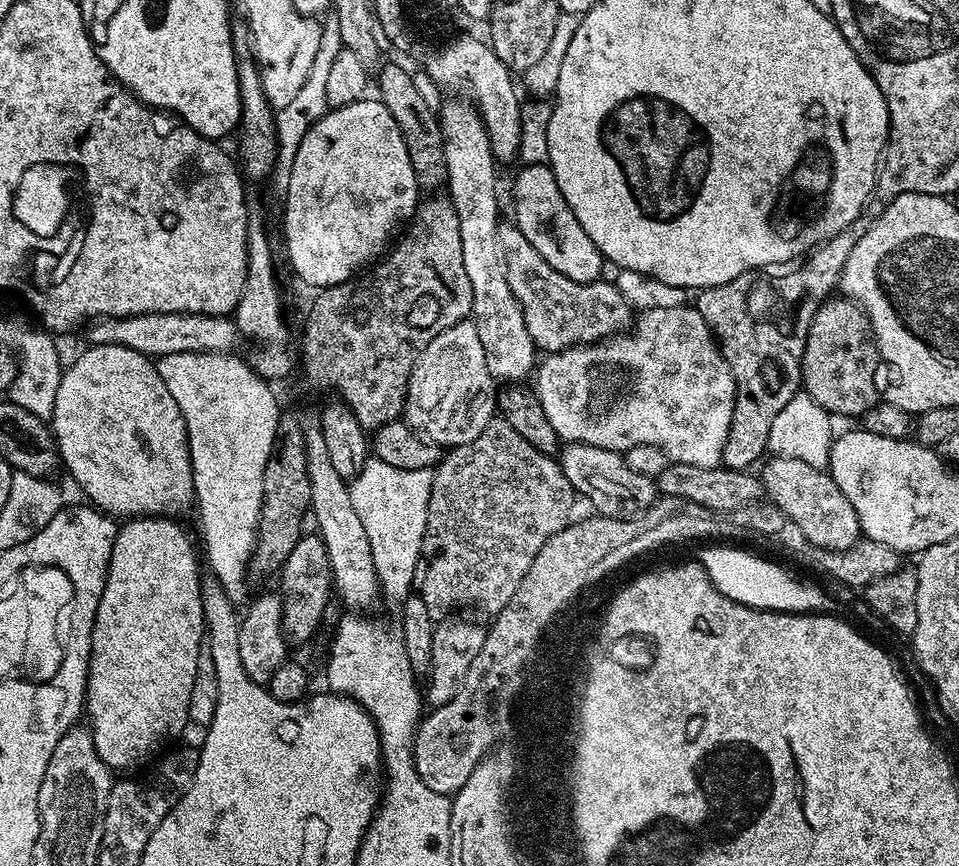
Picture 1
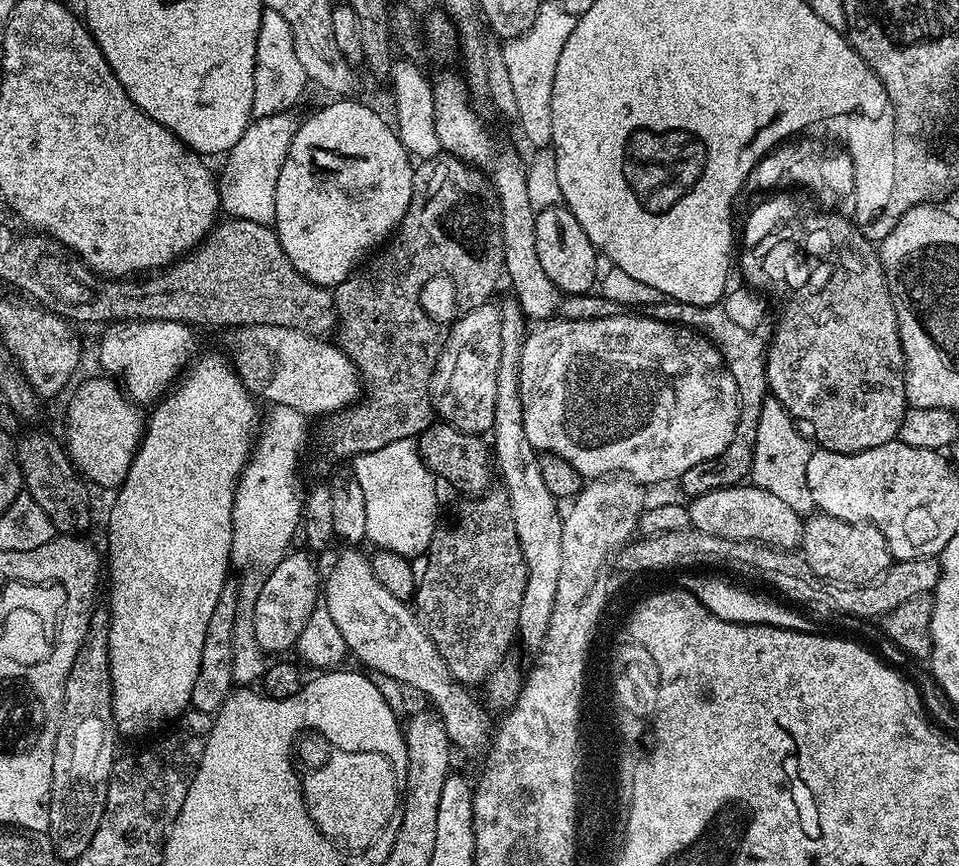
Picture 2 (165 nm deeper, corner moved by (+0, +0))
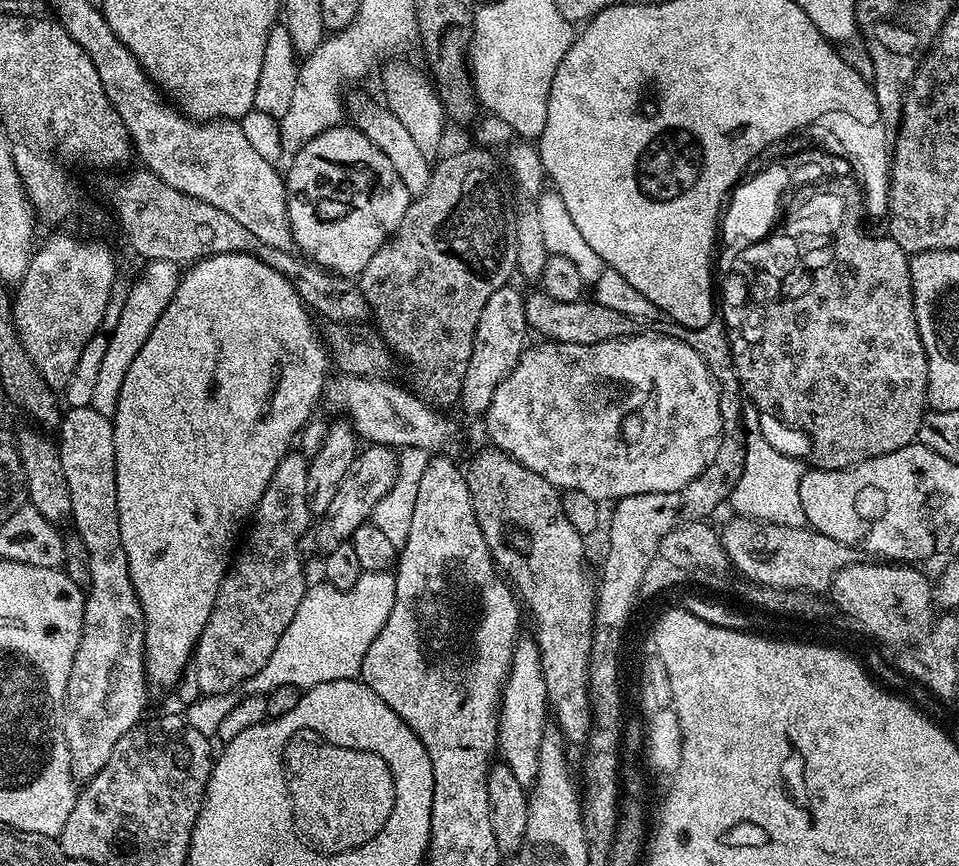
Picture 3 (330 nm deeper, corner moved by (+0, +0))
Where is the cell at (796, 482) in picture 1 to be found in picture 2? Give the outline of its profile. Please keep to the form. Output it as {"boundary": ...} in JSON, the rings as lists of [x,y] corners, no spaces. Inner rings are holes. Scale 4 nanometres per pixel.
{"boundary":[[[809,515],[803,521],[802,541],[802,555],[815,576],[836,586],[863,586],[881,579],[892,567],[894,557],[888,551],[884,536],[871,523],[857,526],[852,522],[837,520],[834,516],[815,515]]]}

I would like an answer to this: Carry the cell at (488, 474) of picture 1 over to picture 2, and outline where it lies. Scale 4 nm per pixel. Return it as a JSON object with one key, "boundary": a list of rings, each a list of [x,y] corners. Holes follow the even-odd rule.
{"boundary":[[[485,495],[472,498],[460,508],[460,525],[435,537],[426,553],[428,569],[419,577],[414,593],[414,611],[420,618],[430,642],[442,654],[442,662],[454,674],[456,681],[465,686],[483,685],[497,668],[501,667],[504,655],[512,640],[517,639],[518,610],[526,584],[526,566],[516,531],[512,525],[512,513],[503,495]]]}

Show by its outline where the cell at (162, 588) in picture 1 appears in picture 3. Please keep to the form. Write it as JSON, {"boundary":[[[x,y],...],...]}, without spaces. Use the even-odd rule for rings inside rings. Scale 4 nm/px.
{"boundary":[[[244,252],[208,256],[205,260],[197,260],[181,275],[176,293],[170,298],[166,310],[162,310],[162,318],[158,318],[142,350],[134,354],[130,370],[126,370],[116,411],[111,417],[114,430],[118,530],[122,534],[122,546],[126,550],[130,582],[134,586],[134,594],[138,594],[138,602],[144,615],[144,672],[153,689],[172,690],[180,683],[189,667],[192,653],[196,650],[198,638],[206,622],[210,622],[210,610],[214,610],[218,590],[222,586],[224,575],[228,573],[234,549],[237,547],[236,528],[243,526],[244,519],[246,524],[255,513],[262,494],[266,494],[270,478],[274,478],[274,470],[278,470],[278,462],[282,462],[282,458],[288,455],[293,447],[292,439],[303,430],[316,403],[321,403],[326,381],[330,376],[330,353],[318,328],[316,332],[312,325],[312,320],[314,321],[313,313],[301,302],[296,287],[282,274],[278,274],[278,270],[270,270],[266,262]]]}

